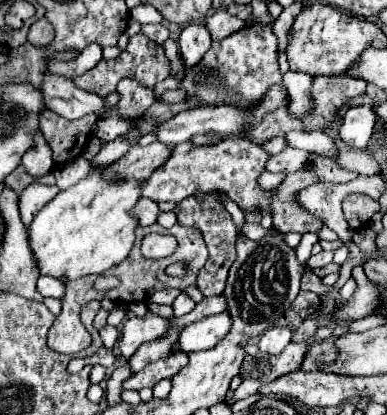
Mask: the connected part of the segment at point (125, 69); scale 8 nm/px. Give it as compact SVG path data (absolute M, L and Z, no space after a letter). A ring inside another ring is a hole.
M136 33L136 35L130 37L128 47L116 59L110 59L110 61L102 59L94 69L86 71L84 75L72 77L72 81L78 87L86 89L86 91L96 91L96 95L106 97L106 95L110 95L110 93L116 91L118 81L124 79L124 77L130 77L130 79L142 83L144 87L154 89L154 85L160 83L160 81L164 81L168 75L170 75L170 61L164 55L164 47L158 45L158 43L154 43L154 41L150 41L144 33Z

